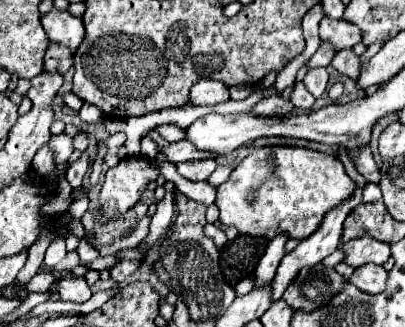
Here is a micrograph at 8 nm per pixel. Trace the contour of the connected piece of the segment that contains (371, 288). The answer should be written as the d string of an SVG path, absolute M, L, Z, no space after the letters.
M362 265L362 267L354 269L354 273L348 281L364 293L378 295L380 291L384 291L386 279L388 279L388 273L386 273L384 267L380 267L380 265Z

